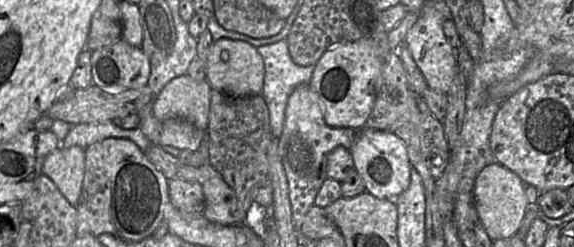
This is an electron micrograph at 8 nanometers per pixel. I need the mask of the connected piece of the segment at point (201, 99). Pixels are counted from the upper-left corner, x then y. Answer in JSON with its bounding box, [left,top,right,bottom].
[154,73,210,132]

